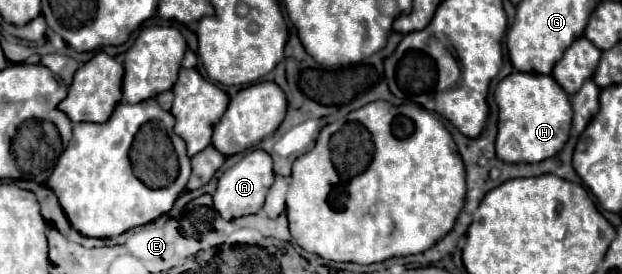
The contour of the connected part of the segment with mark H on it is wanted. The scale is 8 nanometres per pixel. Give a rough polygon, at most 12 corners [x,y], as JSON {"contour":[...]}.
{"contour":[[552,76],[498,84],[498,158],[562,150],[572,106]]}

